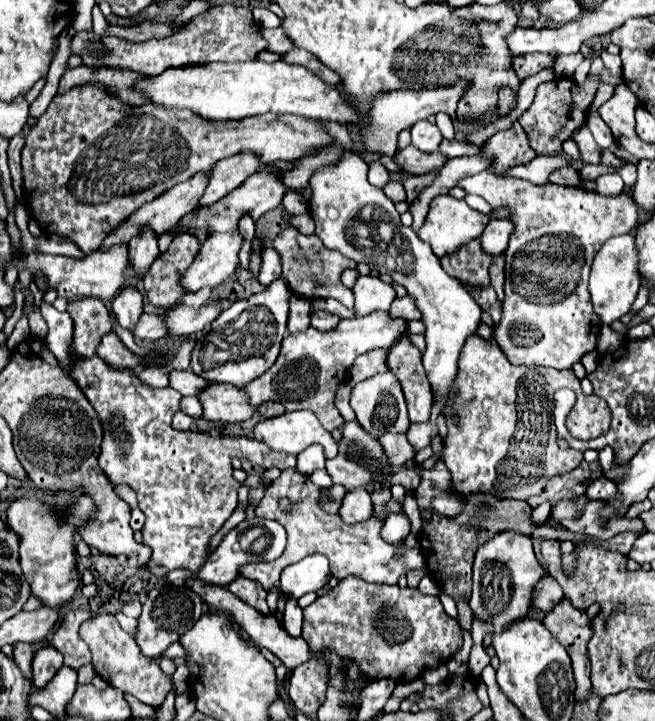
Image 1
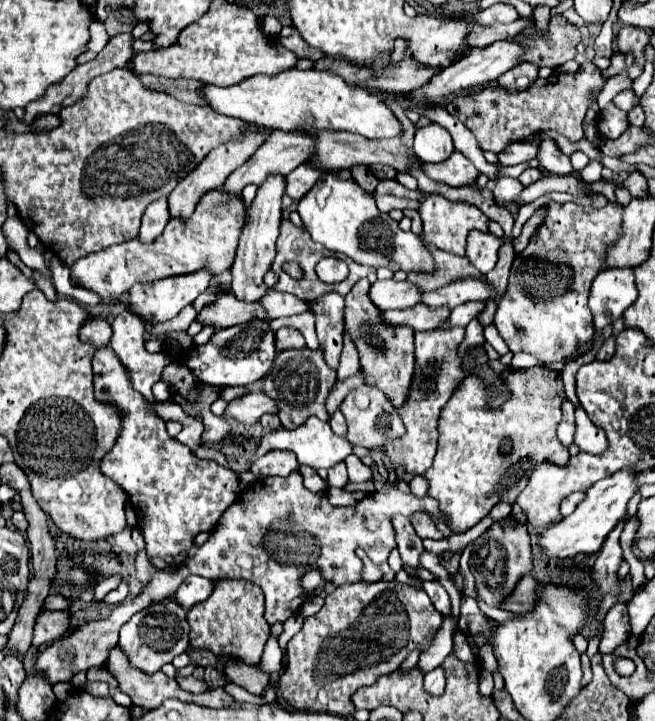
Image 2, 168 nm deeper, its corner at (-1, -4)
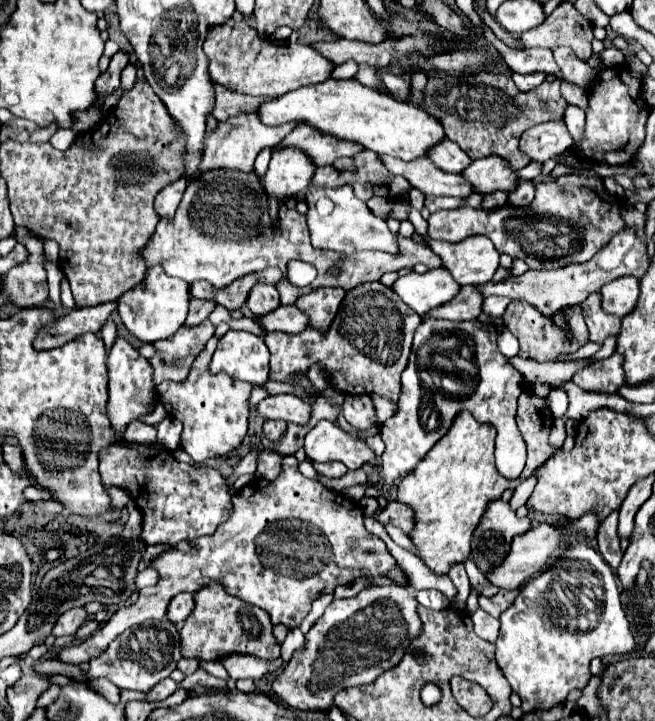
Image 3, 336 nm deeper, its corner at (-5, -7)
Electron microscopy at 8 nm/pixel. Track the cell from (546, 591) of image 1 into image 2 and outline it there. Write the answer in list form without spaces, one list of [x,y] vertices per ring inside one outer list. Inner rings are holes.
[[[526,575],[518,581],[518,585],[514,587],[514,593],[510,593],[510,597],[506,597],[506,601],[502,601],[500,609],[512,611],[512,613],[526,613],[534,607],[536,591],[538,591],[538,583],[534,581],[534,577]]]

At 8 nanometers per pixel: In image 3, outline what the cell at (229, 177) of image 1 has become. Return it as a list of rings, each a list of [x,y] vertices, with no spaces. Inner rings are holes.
[[[298,124],[278,146],[274,146],[272,150],[280,150],[280,148],[300,148],[316,166],[326,166],[326,164],[334,164],[336,158],[342,156],[356,156],[362,146],[354,144],[354,142],[346,142],[346,140],[338,140],[334,136],[326,136],[324,132],[318,132],[316,128],[310,128],[308,124]]]

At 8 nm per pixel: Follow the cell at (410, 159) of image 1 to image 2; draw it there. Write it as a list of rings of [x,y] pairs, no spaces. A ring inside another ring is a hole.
[[[454,151],[454,155],[442,163],[424,163],[422,171],[440,183],[446,183],[450,187],[464,187],[464,185],[474,185],[474,181],[478,179],[478,171],[476,167],[460,153]]]

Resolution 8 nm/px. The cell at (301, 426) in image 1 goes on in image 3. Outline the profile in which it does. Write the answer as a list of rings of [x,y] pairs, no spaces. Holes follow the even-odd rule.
[[[320,420],[306,434],[304,450],[310,460],[316,460],[316,462],[338,460],[338,462],[344,462],[348,470],[356,470],[368,460],[372,460],[372,464],[378,466],[378,458],[362,440],[344,432],[334,422],[328,422],[328,420]]]

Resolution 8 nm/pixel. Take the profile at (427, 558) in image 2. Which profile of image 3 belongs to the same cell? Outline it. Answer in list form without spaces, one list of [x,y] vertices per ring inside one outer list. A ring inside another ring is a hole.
[[[386,524],[386,532],[388,532],[390,538],[392,538],[398,546],[402,546],[404,550],[408,550],[408,552],[414,552],[414,550],[416,550],[414,542],[412,542],[400,528],[396,528],[396,526],[392,526],[392,524]]]

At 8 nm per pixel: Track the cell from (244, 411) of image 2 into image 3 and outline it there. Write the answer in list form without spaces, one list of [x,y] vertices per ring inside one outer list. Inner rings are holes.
[[[294,394],[268,396],[256,406],[256,412],[262,418],[286,420],[286,422],[294,422],[294,424],[306,424],[310,418],[310,410],[312,410],[310,404]]]

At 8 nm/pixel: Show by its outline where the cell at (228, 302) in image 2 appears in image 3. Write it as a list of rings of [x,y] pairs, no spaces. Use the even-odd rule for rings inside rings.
[[[294,304],[292,306],[278,306],[276,310],[272,310],[270,314],[264,316],[256,316],[256,320],[266,328],[266,332],[272,330],[280,330],[280,332],[302,332],[302,328],[306,328],[306,314],[300,312]]]

